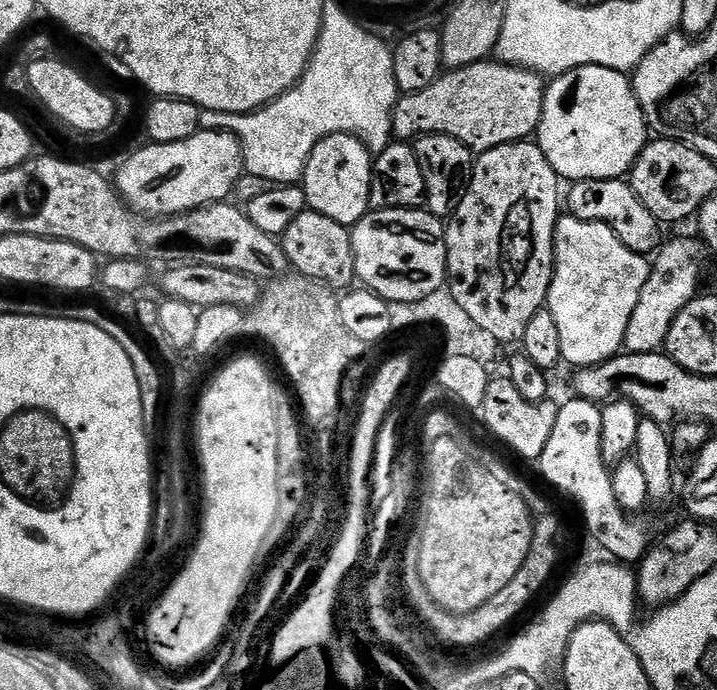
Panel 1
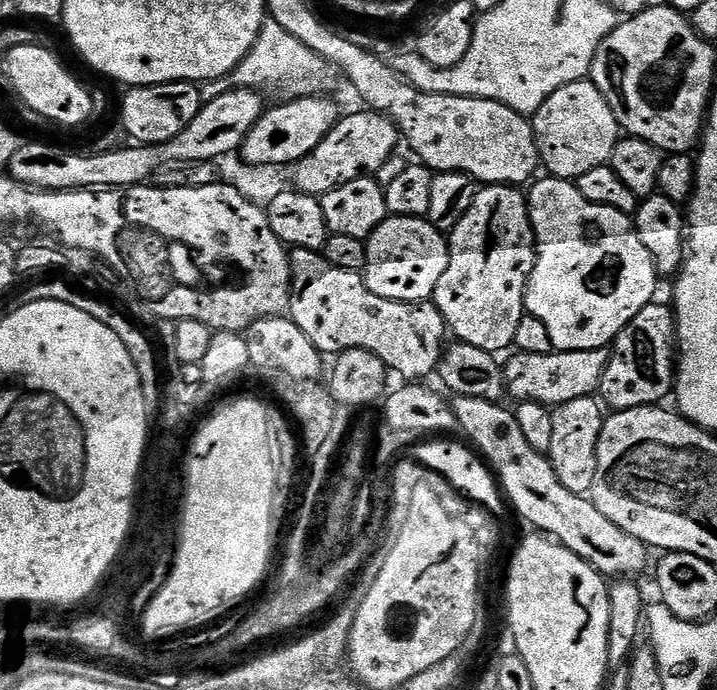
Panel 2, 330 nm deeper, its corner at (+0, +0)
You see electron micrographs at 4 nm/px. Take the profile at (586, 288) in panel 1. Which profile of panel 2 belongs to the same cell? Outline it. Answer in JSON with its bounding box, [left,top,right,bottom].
[524,179,658,352]

